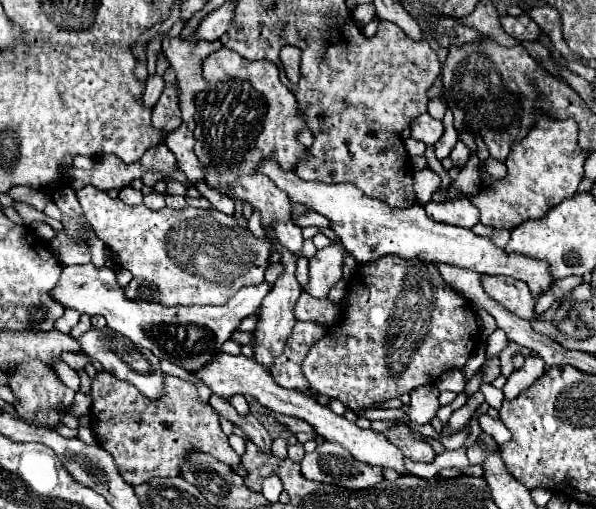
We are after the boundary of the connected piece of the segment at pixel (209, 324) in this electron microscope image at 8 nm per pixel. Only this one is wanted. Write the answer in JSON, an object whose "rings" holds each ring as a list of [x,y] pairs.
{"rings":[[[82,264],[82,266],[64,266],[58,286],[54,286],[52,290],[52,298],[58,300],[58,304],[62,304],[66,310],[78,310],[80,314],[88,314],[88,316],[104,316],[108,326],[114,332],[124,334],[126,338],[130,338],[136,346],[148,348],[152,350],[158,358],[166,358],[176,366],[182,366],[188,372],[194,372],[198,368],[202,368],[204,364],[208,364],[218,352],[220,346],[230,338],[232,330],[238,328],[238,324],[242,322],[242,318],[246,318],[248,314],[258,312],[262,298],[270,292],[272,284],[262,282],[258,286],[246,286],[242,288],[226,306],[172,306],[166,308],[162,304],[154,304],[154,302],[144,302],[144,300],[128,300],[124,296],[124,290],[120,288],[120,284],[116,282],[116,274],[112,268],[104,266],[104,268],[96,268],[92,264]]]}

